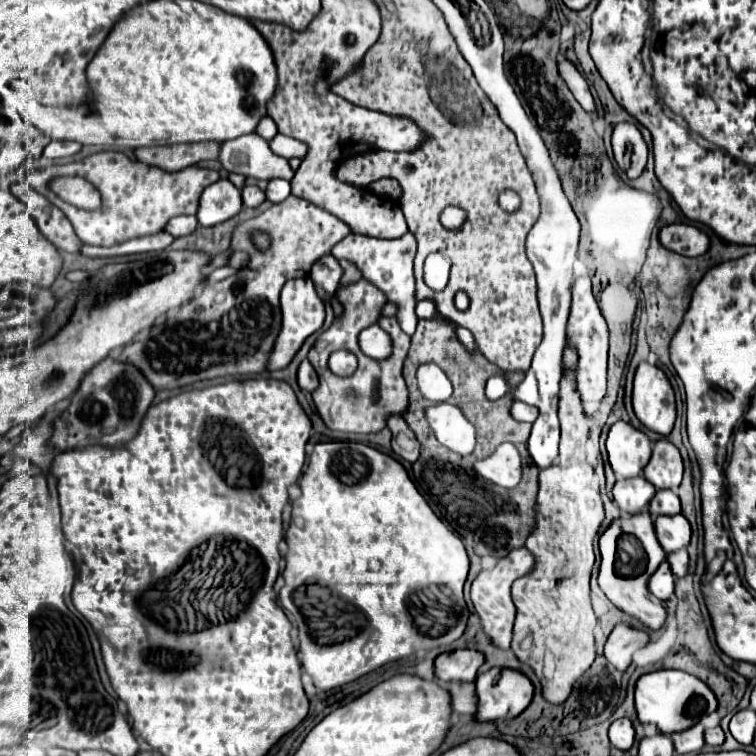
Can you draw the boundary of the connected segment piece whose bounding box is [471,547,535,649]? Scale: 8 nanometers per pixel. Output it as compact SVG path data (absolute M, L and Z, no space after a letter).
M519 547L519 549L513 549L505 559L501 559L501 563L495 569L481 571L471 585L471 601L475 605L477 615L481 617L481 625L485 629L485 633L493 639L493 643L501 649L509 649L511 637L513 637L515 605L511 601L511 585L515 579L533 571L533 565L535 565L535 561L533 561L533 555L529 553L529 549Z

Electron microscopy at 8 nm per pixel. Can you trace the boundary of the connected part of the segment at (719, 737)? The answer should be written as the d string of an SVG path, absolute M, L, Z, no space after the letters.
M721 727L707 729L707 731L705 731L705 741L707 741L707 745L723 745L723 741L725 741L723 729L721 729Z

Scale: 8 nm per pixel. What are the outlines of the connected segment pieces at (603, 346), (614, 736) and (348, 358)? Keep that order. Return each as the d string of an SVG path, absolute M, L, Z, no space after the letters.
M577 277L573 285L573 307L571 317L567 323L567 341L577 349L577 367L575 367L575 381L577 391L583 403L595 403L605 397L605 383L607 383L607 323L597 307L597 301L591 293L591 279Z
M617 719L611 723L609 727L609 739L611 739L611 745L617 747L617 749L631 749L633 745L633 737L635 737L635 731L633 731L633 725L629 719Z
M337 351L329 357L329 369L337 375L353 375L357 369L357 357L349 351Z

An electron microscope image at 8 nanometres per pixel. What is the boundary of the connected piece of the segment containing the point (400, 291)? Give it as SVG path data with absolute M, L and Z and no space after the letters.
M349 233L349 237L345 237L341 243L337 243L331 249L333 257L337 259L349 259L353 261L361 271L363 277L369 279L373 285L377 285L391 303L399 305L399 325L407 335L415 333L417 327L417 315L415 315L415 277L413 277L413 259L417 253L417 241L411 233L405 233L403 237L397 239L371 239L365 235L353 235Z

